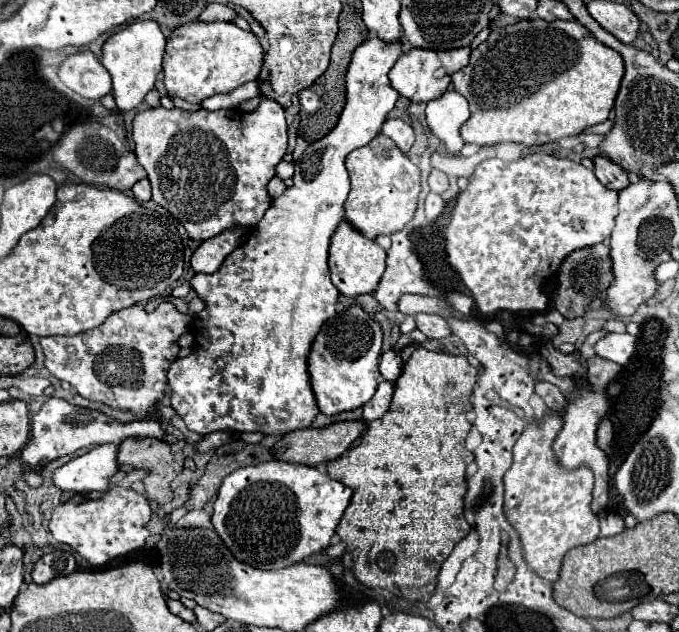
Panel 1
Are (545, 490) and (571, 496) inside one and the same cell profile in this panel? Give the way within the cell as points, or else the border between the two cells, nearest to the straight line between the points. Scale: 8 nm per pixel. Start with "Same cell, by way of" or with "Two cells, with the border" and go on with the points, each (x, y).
Same cell, by way of (559, 489)

